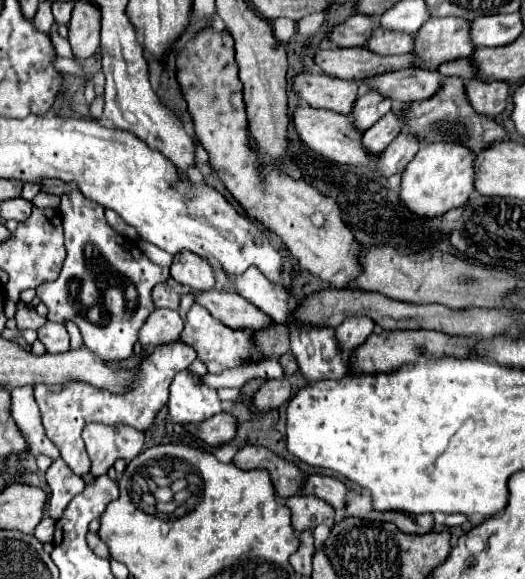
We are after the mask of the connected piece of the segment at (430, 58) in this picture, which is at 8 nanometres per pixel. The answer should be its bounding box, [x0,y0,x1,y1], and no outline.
[414,16,476,70]

